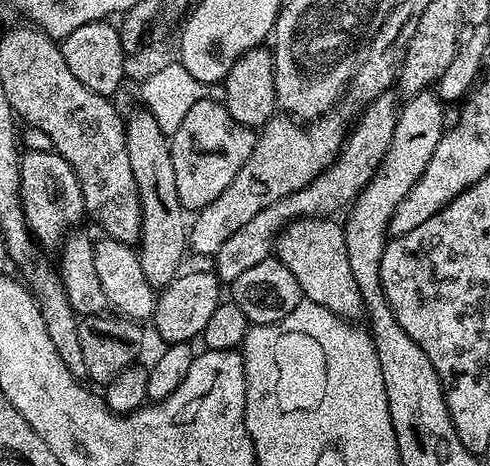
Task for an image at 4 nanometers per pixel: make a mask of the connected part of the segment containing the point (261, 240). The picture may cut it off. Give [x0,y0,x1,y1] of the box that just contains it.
[212,93,400,285]

